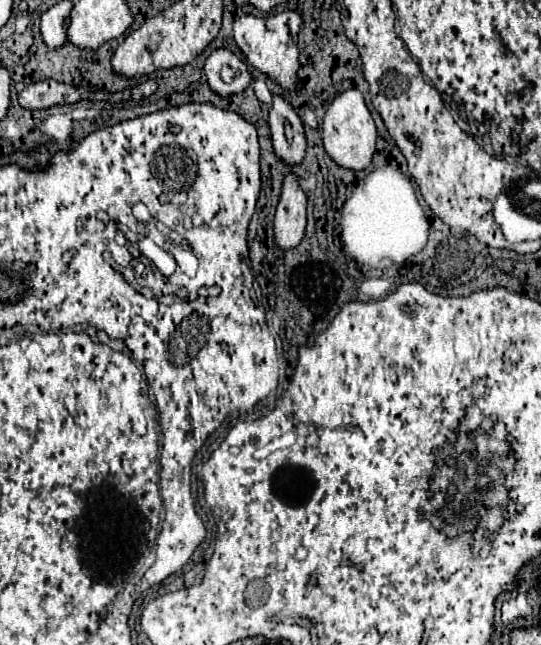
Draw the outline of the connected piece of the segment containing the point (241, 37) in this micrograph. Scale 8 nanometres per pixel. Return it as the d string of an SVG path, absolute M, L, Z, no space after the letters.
M282 10L270 16L244 14L234 22L234 40L254 68L274 78L280 86L292 90L296 88L296 70L300 66L298 64L300 26L302 26L302 12L298 10Z

